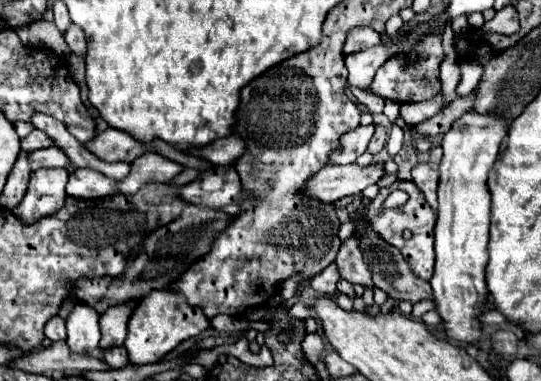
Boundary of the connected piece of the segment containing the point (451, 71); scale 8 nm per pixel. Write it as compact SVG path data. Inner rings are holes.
M450 26L442 32L442 48L444 48L444 60L440 64L440 80L442 80L442 92L444 92L444 104L452 102L456 98L456 86L460 82L460 64L456 58L456 46L454 46L456 34Z

